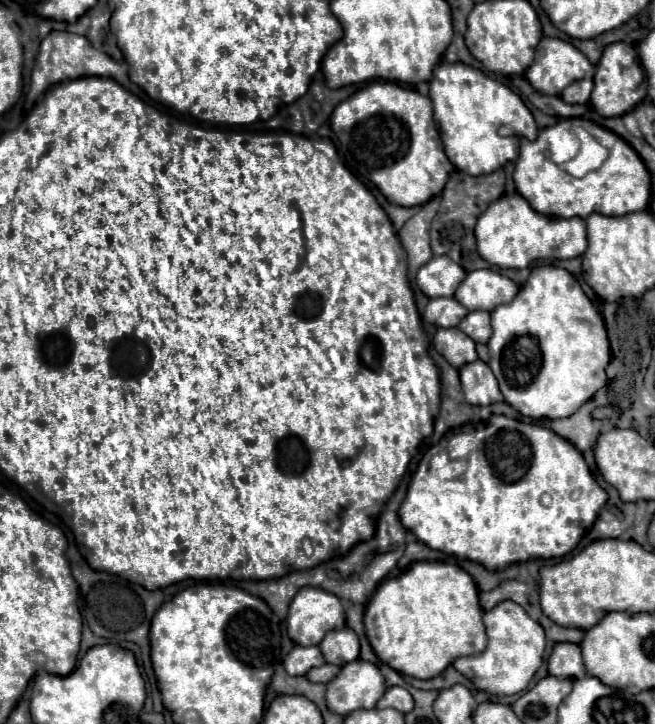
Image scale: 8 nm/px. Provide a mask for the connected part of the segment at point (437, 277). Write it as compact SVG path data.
M447 256L431 258L417 274L417 286L429 298L453 296L463 280L465 270Z

